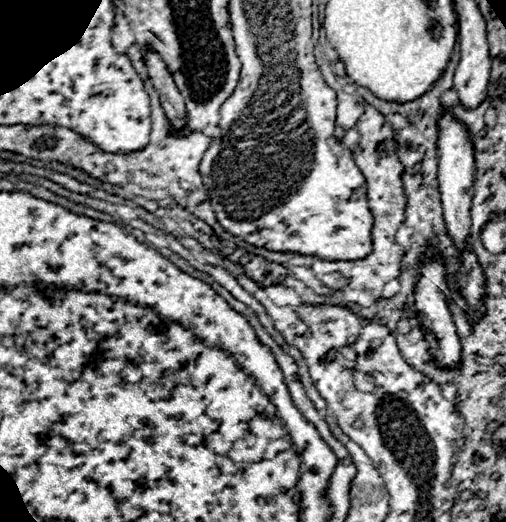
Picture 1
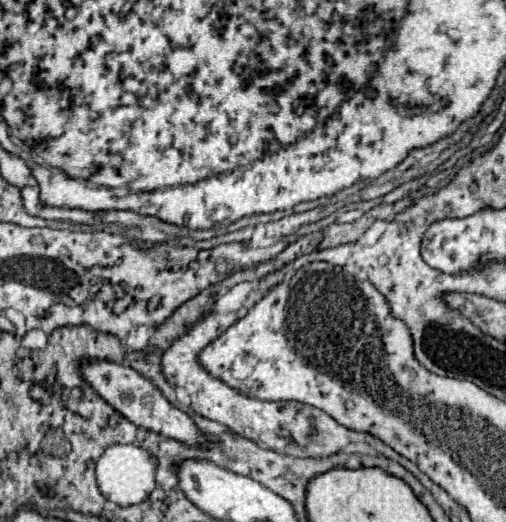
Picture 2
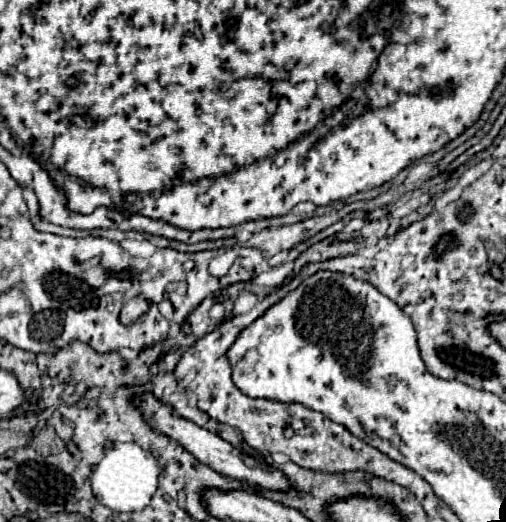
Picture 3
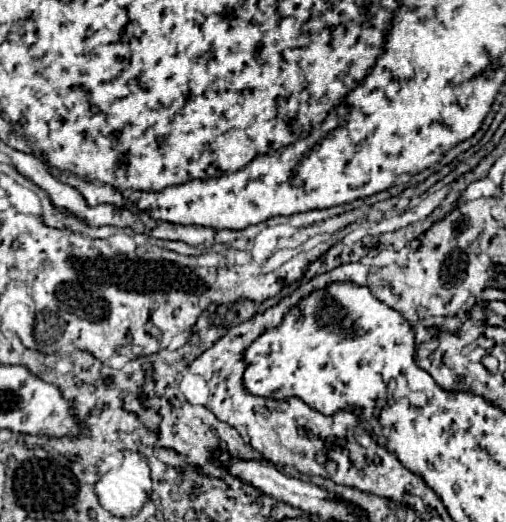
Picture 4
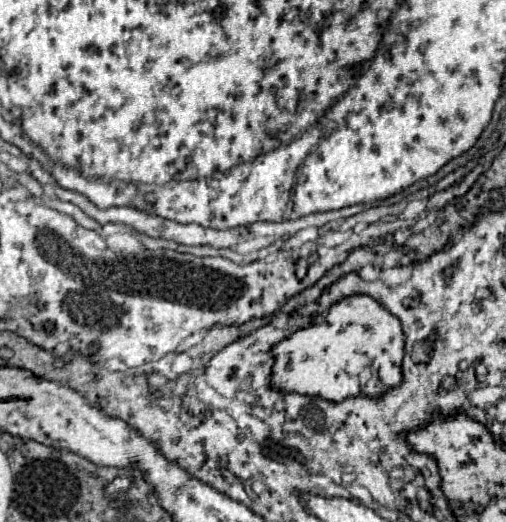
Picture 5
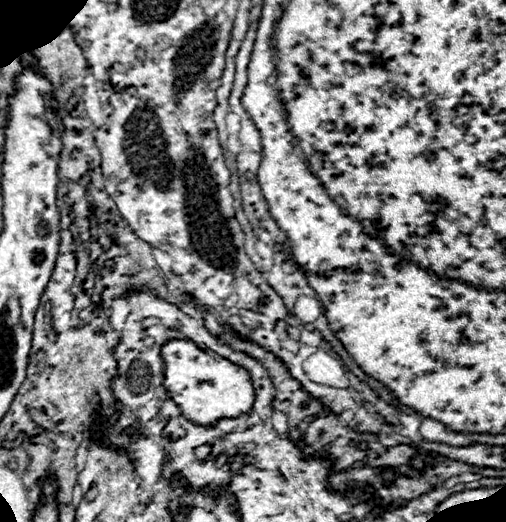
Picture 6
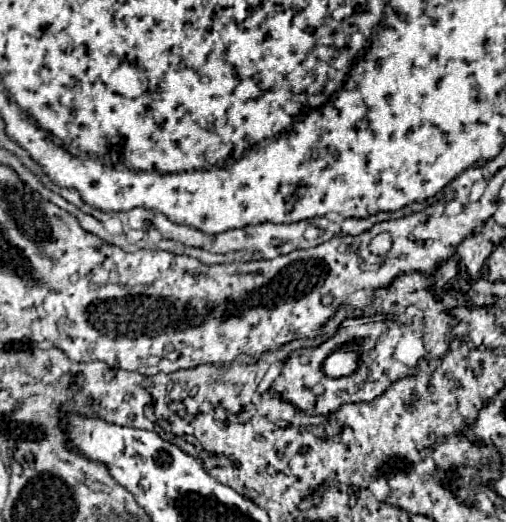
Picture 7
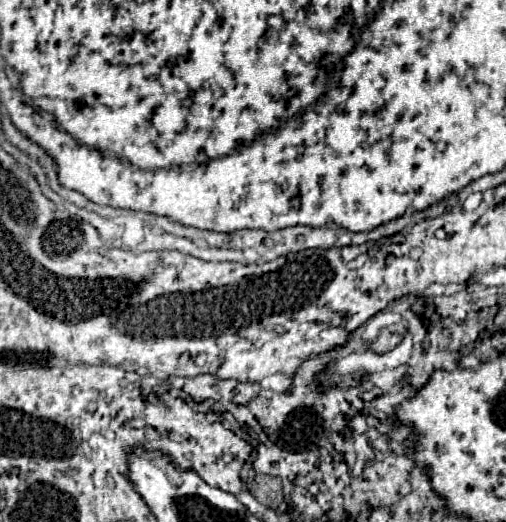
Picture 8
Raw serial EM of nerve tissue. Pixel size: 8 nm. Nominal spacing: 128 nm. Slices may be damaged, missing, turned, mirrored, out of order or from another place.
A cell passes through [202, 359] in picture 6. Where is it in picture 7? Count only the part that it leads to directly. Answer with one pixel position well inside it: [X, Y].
[345, 361]

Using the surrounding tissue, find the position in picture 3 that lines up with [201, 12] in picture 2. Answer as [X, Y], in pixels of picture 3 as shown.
[205, 14]

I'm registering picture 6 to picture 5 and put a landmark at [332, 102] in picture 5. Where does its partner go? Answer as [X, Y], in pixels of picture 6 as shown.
[431, 272]

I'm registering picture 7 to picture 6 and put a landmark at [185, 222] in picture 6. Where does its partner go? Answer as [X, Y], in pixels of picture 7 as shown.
[192, 309]

